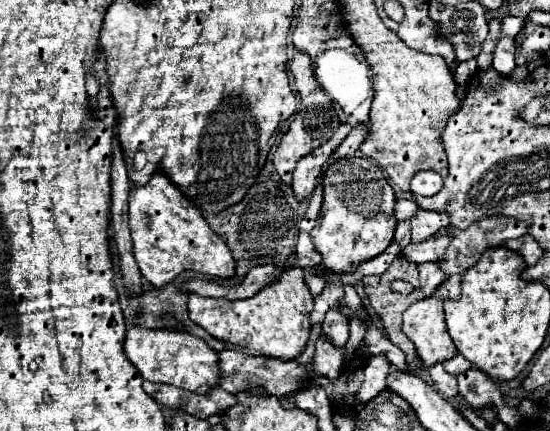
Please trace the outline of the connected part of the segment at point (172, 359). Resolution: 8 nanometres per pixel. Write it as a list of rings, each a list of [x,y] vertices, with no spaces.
[[[131,327],[125,339],[125,355],[139,369],[141,377],[153,383],[169,383],[191,393],[207,395],[211,389],[219,387],[219,357],[217,353],[199,337],[185,331],[159,329],[151,331],[145,327]]]

